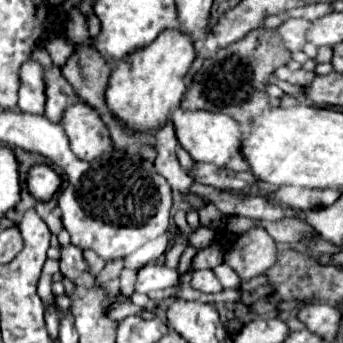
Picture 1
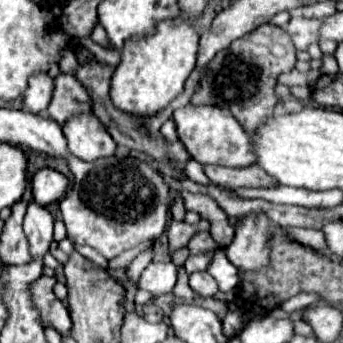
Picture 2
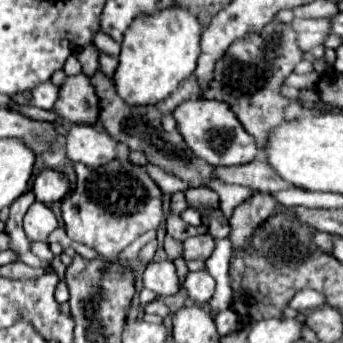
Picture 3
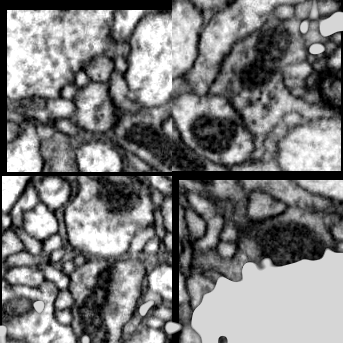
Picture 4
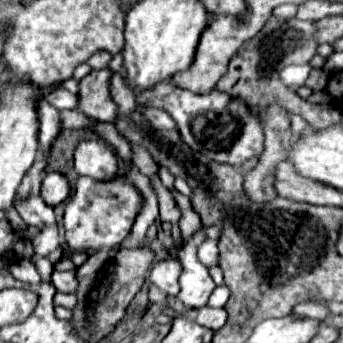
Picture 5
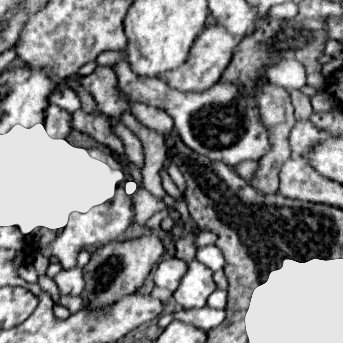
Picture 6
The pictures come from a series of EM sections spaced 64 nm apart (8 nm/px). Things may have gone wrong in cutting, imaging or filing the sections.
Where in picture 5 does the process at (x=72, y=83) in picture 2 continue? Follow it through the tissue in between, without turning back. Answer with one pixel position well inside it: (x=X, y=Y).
(x=95, y=102)

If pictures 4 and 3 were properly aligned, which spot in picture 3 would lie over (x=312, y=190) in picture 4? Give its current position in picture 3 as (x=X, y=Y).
(x=305, y=182)

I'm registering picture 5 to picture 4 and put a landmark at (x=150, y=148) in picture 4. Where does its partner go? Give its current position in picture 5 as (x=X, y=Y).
(x=144, y=138)

